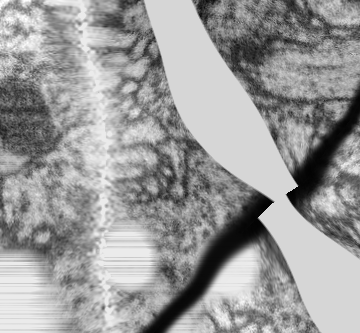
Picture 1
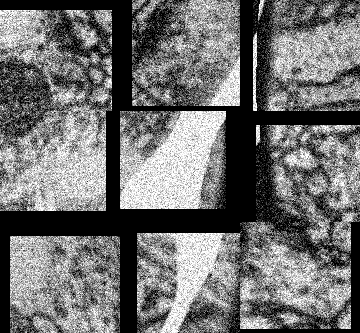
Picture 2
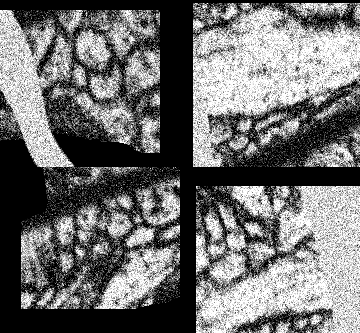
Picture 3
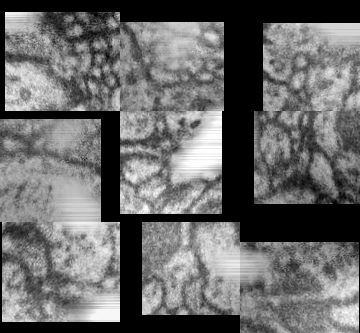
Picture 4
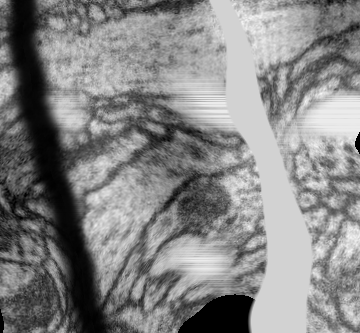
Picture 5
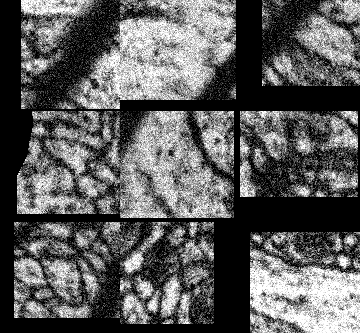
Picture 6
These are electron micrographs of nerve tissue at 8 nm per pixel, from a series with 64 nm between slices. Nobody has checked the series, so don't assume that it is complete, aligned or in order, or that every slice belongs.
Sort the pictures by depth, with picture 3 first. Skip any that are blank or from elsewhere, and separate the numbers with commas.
3, 5, 6, 4, 1, 2

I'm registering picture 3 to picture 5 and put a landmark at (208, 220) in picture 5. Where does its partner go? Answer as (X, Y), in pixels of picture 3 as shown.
(103, 15)

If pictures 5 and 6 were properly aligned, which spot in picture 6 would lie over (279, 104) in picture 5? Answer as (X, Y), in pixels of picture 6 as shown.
(107, 146)

